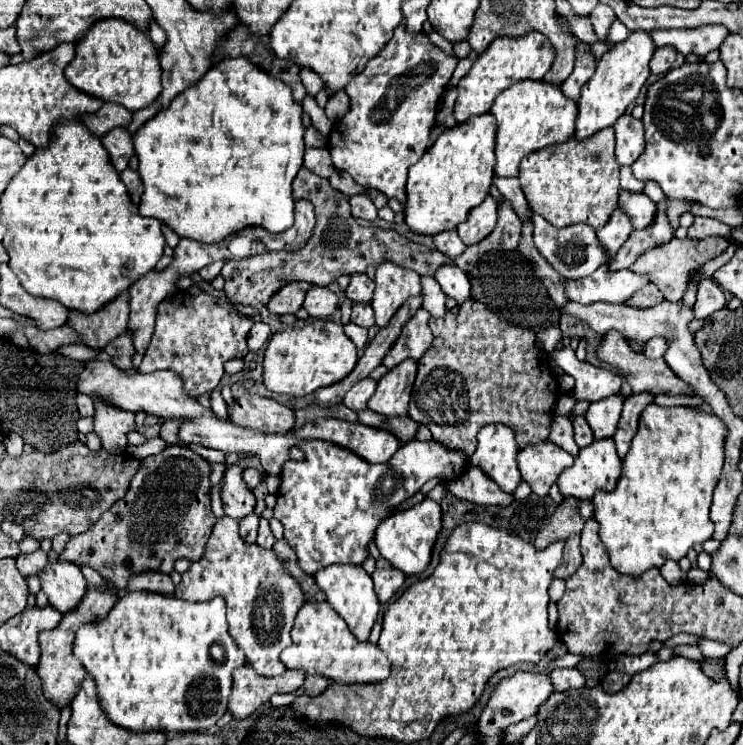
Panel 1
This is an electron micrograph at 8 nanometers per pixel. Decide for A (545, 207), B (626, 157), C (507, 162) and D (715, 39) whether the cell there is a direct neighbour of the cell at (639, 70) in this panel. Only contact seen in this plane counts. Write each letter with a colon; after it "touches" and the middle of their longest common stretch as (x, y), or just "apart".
A: touches (593, 134)
B: touches (618, 118)
C: touches (575, 119)
D: touches (651, 39)

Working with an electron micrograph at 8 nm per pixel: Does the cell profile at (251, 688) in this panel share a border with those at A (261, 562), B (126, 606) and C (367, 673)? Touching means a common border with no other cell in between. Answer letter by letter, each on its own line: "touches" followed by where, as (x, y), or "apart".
A: touches (261, 674)
B: touches (231, 685)
C: touches (296, 670)

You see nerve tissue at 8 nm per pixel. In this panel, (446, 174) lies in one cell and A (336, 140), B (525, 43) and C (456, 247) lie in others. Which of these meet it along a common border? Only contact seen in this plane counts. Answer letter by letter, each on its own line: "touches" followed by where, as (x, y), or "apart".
A: touches (407, 176)
B: touches (471, 118)
C: touches (443, 230)

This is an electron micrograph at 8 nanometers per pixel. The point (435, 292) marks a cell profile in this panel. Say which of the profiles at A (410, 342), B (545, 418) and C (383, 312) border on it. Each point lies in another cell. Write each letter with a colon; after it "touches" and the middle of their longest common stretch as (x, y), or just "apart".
A: touches (426, 310)
B: touches (439, 316)
C: touches (421, 284)

